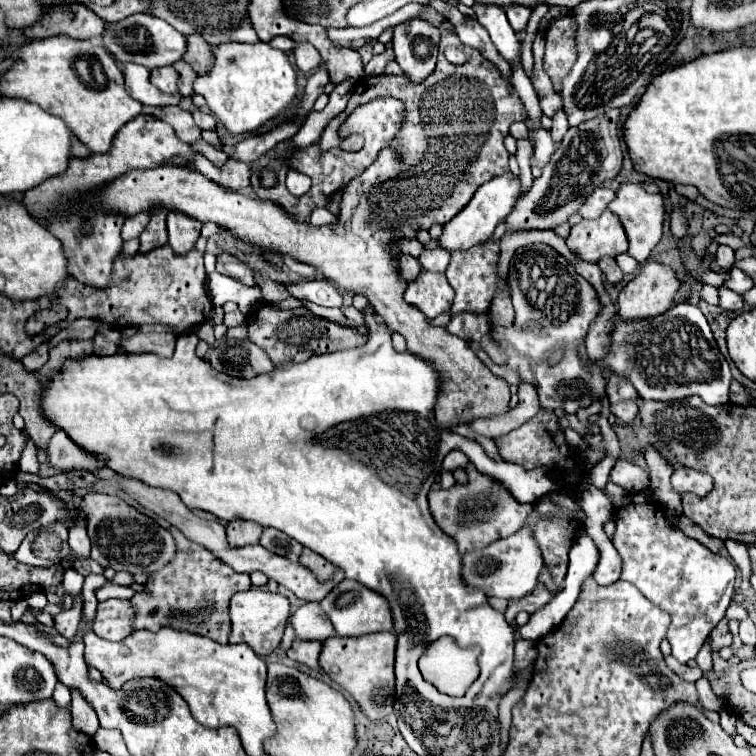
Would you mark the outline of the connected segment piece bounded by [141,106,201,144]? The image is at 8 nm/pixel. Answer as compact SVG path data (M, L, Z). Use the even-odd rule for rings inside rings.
M143 106L143 112L141 114L155 116L159 120L167 122L175 130L175 134L177 134L177 138L181 142L193 144L195 140L201 138L201 130L193 122L191 112L187 112L187 110L179 108L179 106L165 106L165 108L149 108L149 106Z

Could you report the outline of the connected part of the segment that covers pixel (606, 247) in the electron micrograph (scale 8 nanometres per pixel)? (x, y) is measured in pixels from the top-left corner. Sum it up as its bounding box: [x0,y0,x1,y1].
[567,210,627,262]

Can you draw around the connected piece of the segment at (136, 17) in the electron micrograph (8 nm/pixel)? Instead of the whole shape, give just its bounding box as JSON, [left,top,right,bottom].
[101,14,185,70]

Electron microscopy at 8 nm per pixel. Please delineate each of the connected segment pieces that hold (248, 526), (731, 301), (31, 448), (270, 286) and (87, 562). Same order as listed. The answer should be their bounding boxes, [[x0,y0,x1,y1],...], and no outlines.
[[227,520,261,548],[719,288,745,312],[19,440,39,474],[255,276,291,302],[71,558,103,576]]

